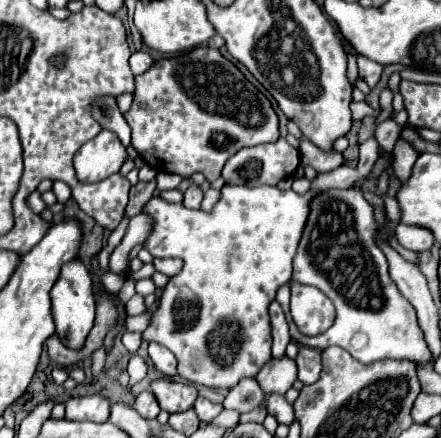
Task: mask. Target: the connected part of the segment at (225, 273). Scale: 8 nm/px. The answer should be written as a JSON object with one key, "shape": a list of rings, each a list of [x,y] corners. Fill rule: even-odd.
{"shape":[[[372,136],[364,140],[364,154],[356,170],[336,168],[326,174],[318,174],[312,180],[312,188],[300,196],[294,190],[280,190],[276,186],[223,186],[220,200],[210,214],[202,210],[188,210],[182,204],[170,204],[164,198],[150,198],[144,212],[150,214],[156,224],[154,232],[146,240],[144,248],[154,258],[182,258],[184,268],[178,276],[172,276],[164,288],[152,324],[144,330],[146,342],[158,342],[166,346],[178,358],[178,376],[208,388],[228,390],[246,376],[256,372],[272,358],[270,354],[270,316],[268,306],[274,300],[280,286],[292,280],[292,258],[296,254],[304,220],[308,220],[308,204],[312,196],[326,192],[328,188],[350,188],[356,180],[362,180],[380,156],[380,144]]]}

